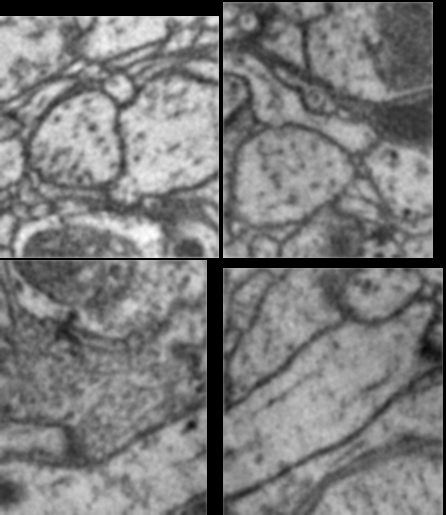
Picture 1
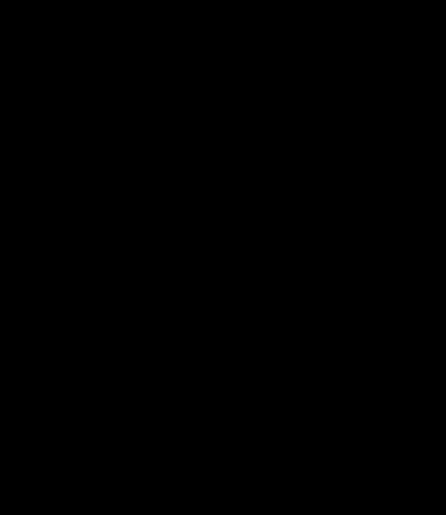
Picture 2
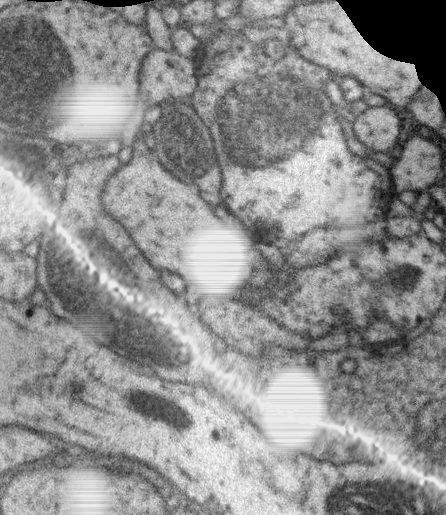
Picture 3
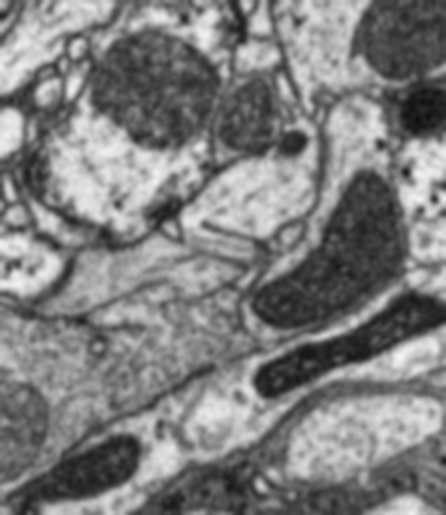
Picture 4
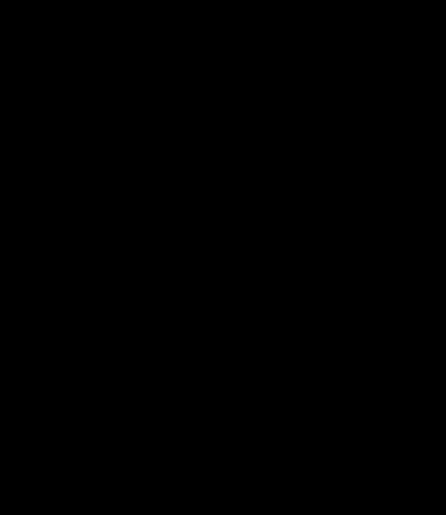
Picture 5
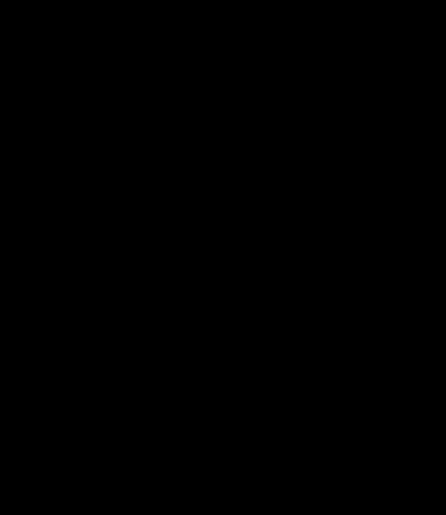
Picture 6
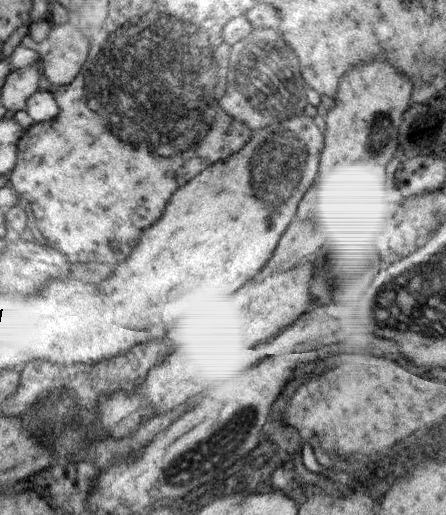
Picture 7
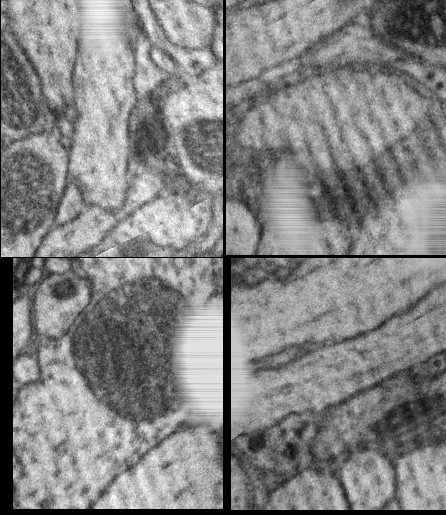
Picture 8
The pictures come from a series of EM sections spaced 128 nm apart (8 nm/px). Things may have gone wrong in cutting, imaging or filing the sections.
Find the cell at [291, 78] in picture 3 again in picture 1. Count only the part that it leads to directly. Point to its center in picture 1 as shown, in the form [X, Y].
[176, 134]

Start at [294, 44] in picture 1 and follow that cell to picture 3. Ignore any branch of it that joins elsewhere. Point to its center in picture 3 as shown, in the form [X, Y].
[163, 75]

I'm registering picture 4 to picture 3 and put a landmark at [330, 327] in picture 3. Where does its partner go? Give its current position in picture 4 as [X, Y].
[107, 307]

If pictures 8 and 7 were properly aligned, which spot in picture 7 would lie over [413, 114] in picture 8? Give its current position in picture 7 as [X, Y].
[435, 391]

